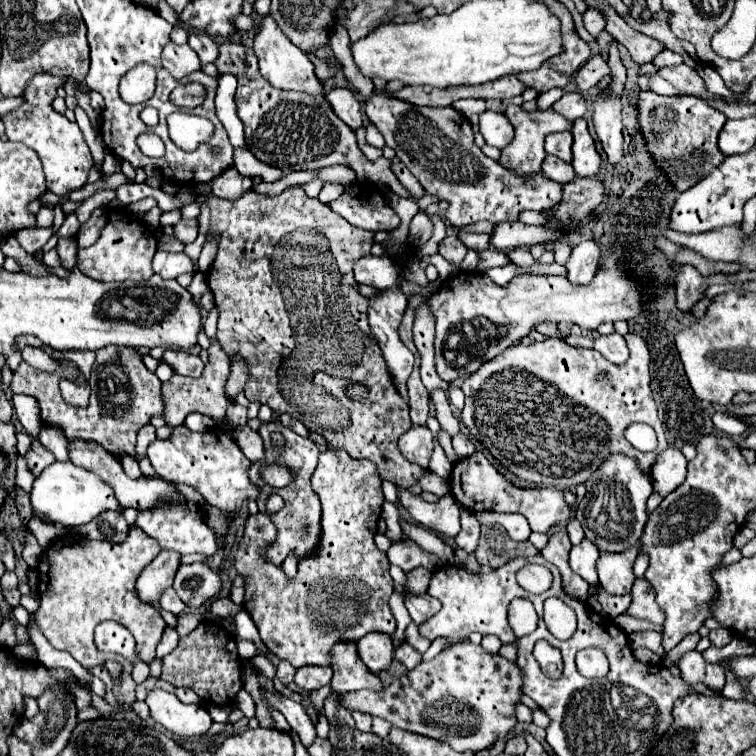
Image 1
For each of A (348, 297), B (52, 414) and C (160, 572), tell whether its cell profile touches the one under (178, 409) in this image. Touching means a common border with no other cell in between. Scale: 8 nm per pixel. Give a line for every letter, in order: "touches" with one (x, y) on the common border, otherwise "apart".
A: touches (222, 347)
B: touches (161, 399)
C: apart

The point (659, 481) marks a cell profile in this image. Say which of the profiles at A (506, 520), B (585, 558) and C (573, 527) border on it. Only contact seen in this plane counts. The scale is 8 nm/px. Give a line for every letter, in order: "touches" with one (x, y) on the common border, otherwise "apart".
A: apart
B: apart
C: apart

